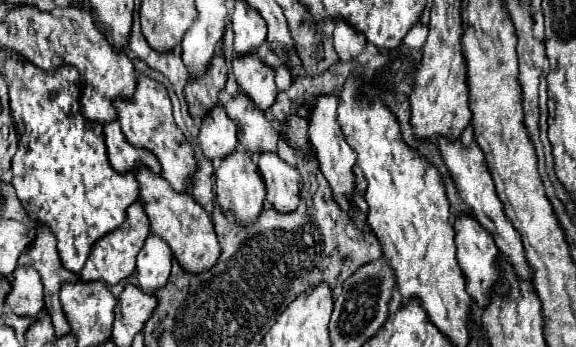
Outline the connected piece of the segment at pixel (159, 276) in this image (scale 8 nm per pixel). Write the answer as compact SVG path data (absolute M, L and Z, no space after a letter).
M149 234L141 252L137 254L137 280L143 292L155 292L165 286L171 272L173 252L171 248L155 234Z

